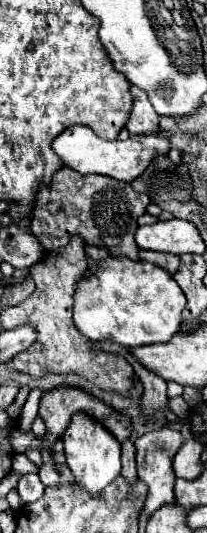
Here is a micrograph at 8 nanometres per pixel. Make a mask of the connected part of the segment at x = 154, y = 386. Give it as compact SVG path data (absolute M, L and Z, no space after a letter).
M95 342L93 344L97 350L107 350L107 352L117 352L127 358L127 362L133 366L135 374L139 376L145 392L143 392L143 412L153 414L157 408L167 408L167 382L163 378L157 378L157 374L149 372L145 366L141 366L135 356L131 354L129 348L121 348L115 342Z

